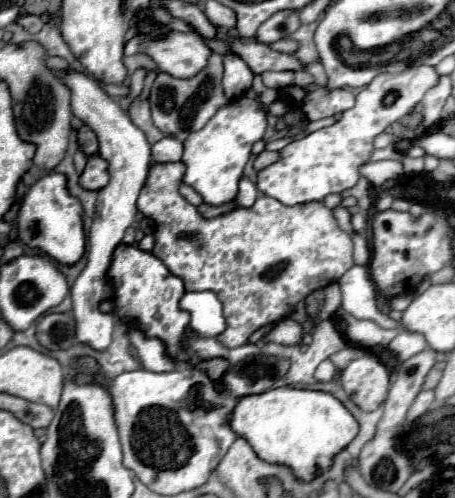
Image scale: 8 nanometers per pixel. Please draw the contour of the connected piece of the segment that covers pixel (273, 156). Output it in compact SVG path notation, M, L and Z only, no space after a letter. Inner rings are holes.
M264 150L260 156L256 156L254 168L260 172L262 168L268 168L270 164L274 164L274 162L278 162L278 160L280 160L280 152L268 152L268 150Z

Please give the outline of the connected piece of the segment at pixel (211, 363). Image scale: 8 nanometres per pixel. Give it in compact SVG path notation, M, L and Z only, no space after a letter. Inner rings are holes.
M216 358L216 360L204 360L204 362L200 362L200 364L198 364L198 368L206 370L206 372L208 372L208 376L210 376L212 380L218 380L218 378L220 378L228 368L230 368L230 364L228 364L226 360Z

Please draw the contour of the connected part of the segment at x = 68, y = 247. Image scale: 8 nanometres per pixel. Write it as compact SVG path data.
M50 172L38 178L26 192L18 218L18 242L24 244L24 248L38 250L58 264L74 266L84 256L86 246L86 234L82 224L82 204L76 196L72 196L66 188L66 176L62 172Z

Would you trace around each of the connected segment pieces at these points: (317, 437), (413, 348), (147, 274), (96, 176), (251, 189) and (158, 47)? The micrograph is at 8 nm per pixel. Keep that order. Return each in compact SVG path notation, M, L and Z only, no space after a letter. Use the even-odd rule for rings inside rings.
M292 386L242 398L232 414L232 428L238 436L250 442L262 460L288 466L302 482L310 482L318 472L330 470L334 458L358 434L358 422L338 398L328 392L300 390Z
M402 330L402 332L390 342L388 348L398 356L398 360L408 360L410 356L414 356L414 354L426 350L428 344L426 344L426 340L424 340L422 334Z
M120 244L116 248L108 276L112 276L116 296L114 300L104 302L100 310L104 312L114 310L122 318L122 322L130 318L138 320L138 328L142 328L146 336L160 338L176 360L188 360L188 354L180 350L180 340L190 320L190 314L178 308L178 302L186 292L184 282L178 276L174 276L152 252L144 252L138 246L126 246L126 244Z
M90 156L88 164L84 168L84 174L80 176L80 186L86 190L102 190L108 184L108 168L106 160L100 156Z
M242 178L240 180L240 192L238 192L238 198L236 198L236 204L242 206L242 208L250 208L258 198L258 188L256 184L252 184L248 178Z
M166 30L166 38L152 42L146 36L134 36L126 42L124 54L132 56L144 52L152 60L156 60L158 68L162 72L170 72L170 76L178 76L182 80L188 80L190 76L196 76L206 68L212 50L206 44L206 40L196 32L174 32Z

